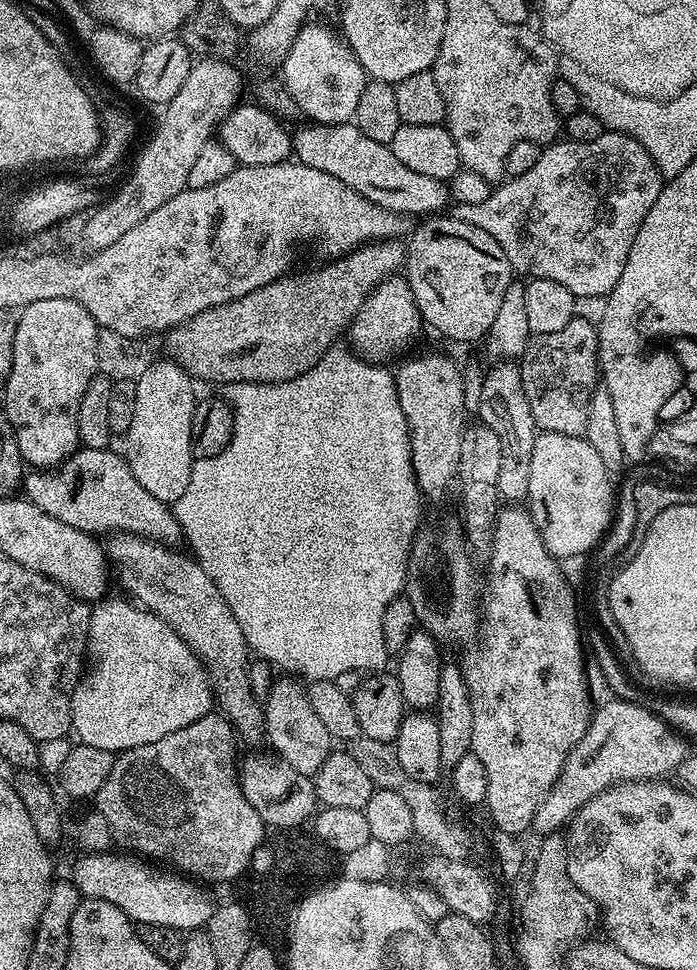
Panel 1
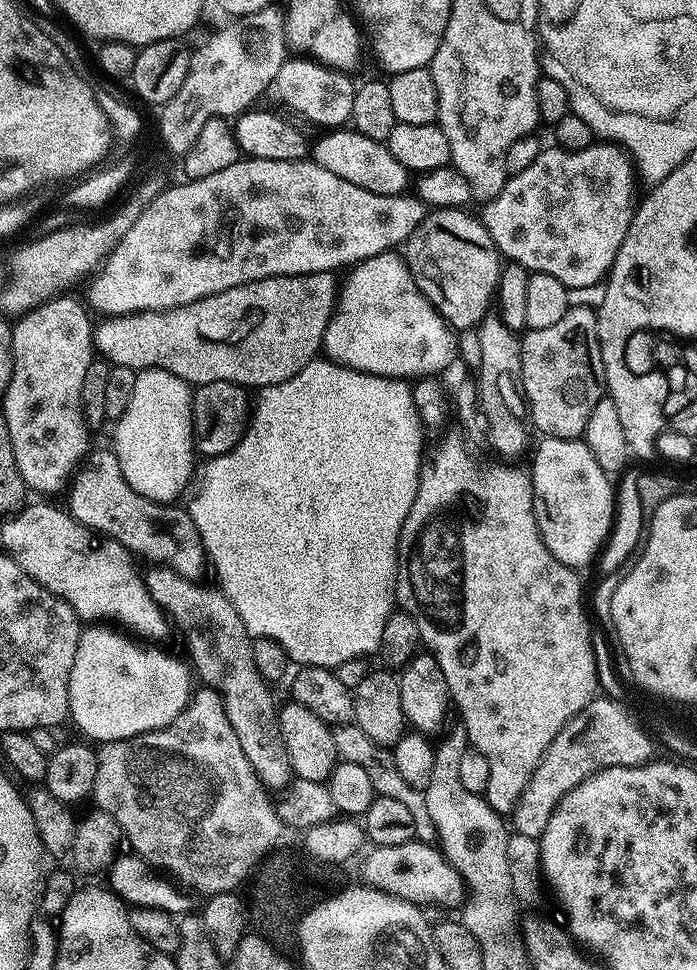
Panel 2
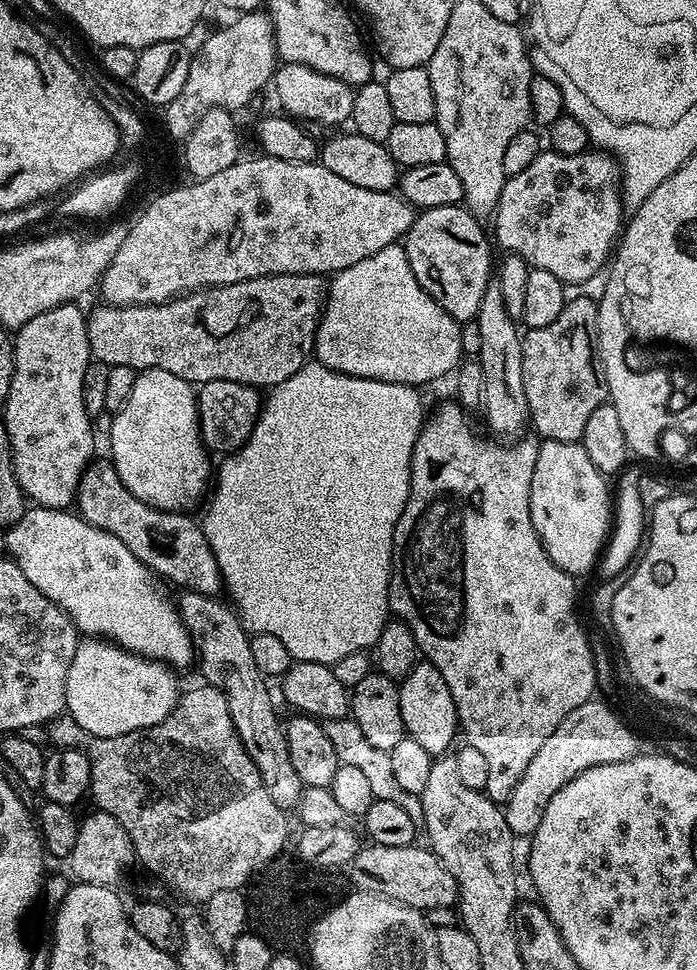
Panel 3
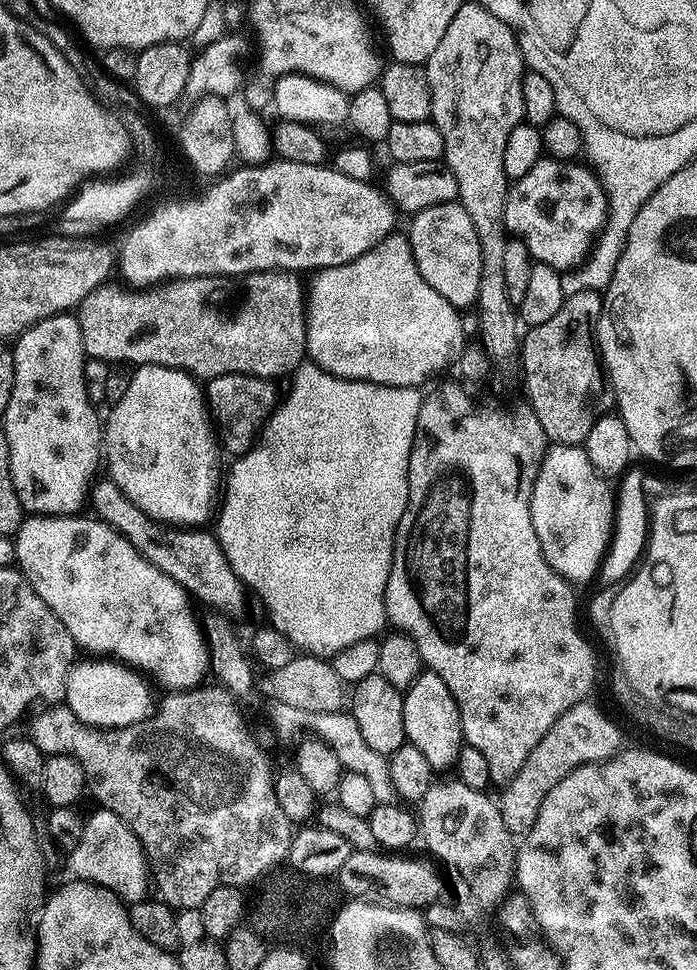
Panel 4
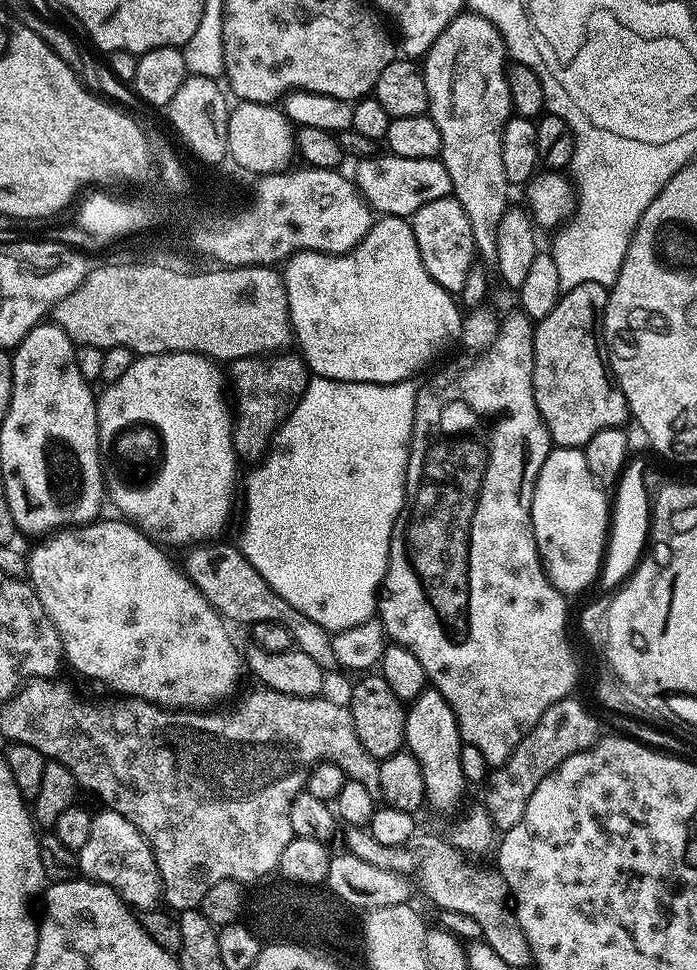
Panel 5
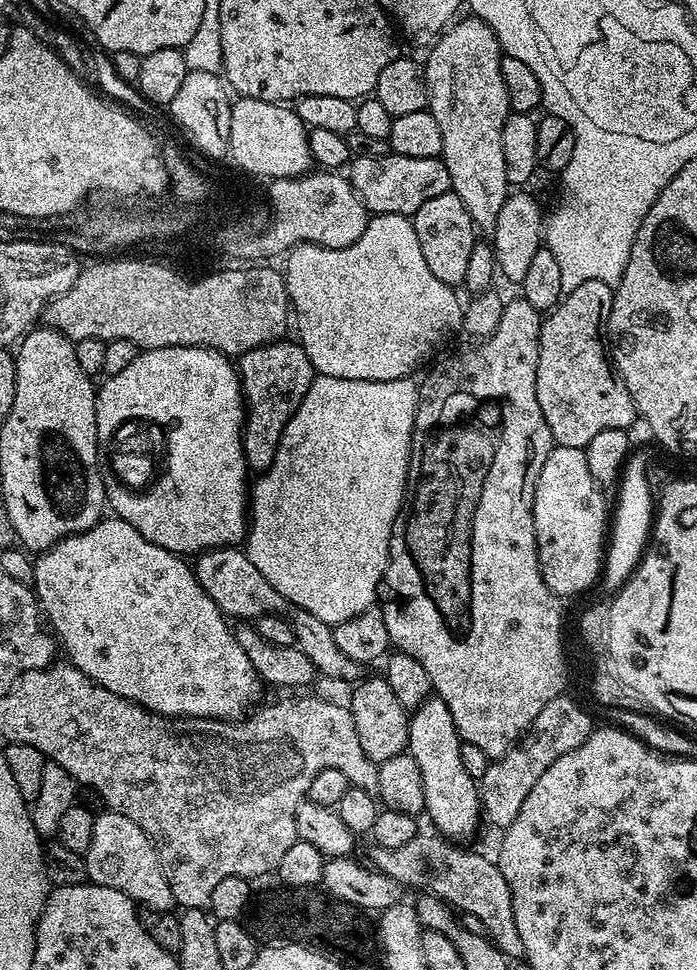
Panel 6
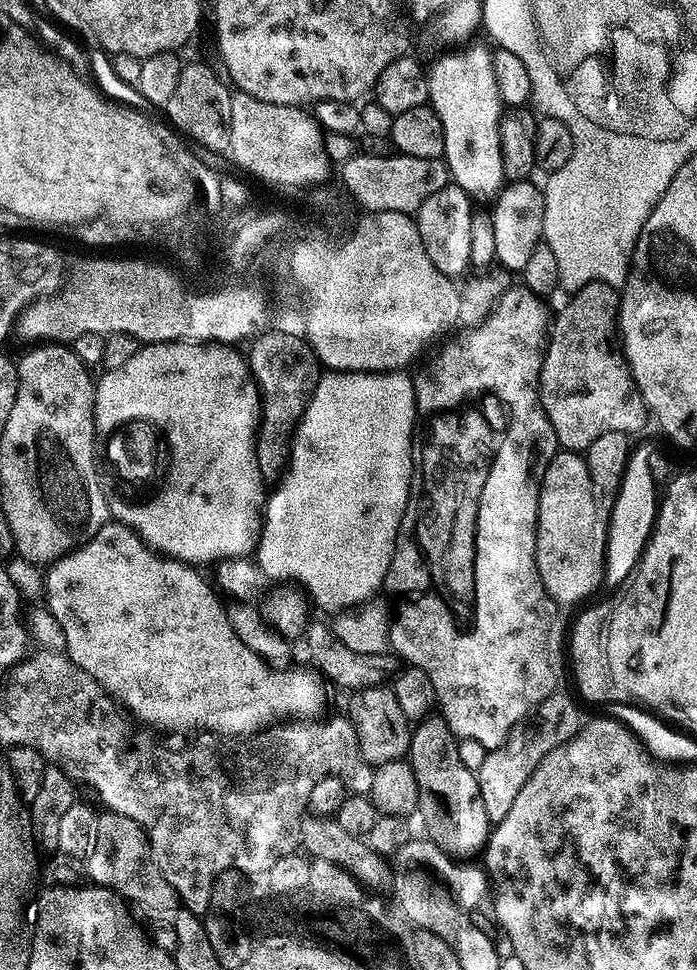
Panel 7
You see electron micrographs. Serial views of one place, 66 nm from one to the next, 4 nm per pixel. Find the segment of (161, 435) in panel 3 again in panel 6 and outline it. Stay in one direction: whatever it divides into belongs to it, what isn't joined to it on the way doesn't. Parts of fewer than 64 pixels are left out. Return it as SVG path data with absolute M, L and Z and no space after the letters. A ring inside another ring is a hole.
M207 346L145 348L137 351L126 370L113 372L107 379L96 394L96 436L108 436L124 416L156 416L156 420L164 420L172 428L172 472L168 472L168 480L152 496L128 496L119 490L107 490L106 504L111 515L130 522L147 540L177 554L199 554L212 548L239 545L246 536L250 469L242 439L246 397L237 365L225 353Z

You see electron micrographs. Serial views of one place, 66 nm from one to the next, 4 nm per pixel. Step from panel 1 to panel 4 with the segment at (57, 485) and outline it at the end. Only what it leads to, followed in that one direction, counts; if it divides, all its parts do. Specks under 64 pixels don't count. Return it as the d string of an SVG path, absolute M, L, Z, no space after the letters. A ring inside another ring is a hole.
M100 478L93 483L90 508L91 504L91 511L99 519L121 532L151 564L182 585L185 592L197 601L200 599L202 603L209 604L213 613L228 618L243 614L245 584L236 576L222 546L211 531L197 530L192 526L165 527L159 520L152 520L142 510L138 510L138 506L134 506L130 498L126 498L126 494L122 494L122 490L118 490L118 486L109 478Z

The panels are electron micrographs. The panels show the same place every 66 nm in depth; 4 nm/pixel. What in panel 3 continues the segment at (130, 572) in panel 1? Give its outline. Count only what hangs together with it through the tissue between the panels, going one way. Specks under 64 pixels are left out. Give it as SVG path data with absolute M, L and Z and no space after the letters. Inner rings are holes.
M184 590L179 593L178 607L180 619L192 635L195 655L200 660L200 672L207 683L224 693L230 706L230 716L236 726L236 732L244 749L258 766L264 779L266 790L276 805L285 810L295 809L305 787L302 778L294 774L290 762L288 739L284 737L282 720L276 717L276 708L272 705L272 696L264 685L265 677L257 671L254 656L251 654L251 642L239 615L216 596L203 596L200 592Z

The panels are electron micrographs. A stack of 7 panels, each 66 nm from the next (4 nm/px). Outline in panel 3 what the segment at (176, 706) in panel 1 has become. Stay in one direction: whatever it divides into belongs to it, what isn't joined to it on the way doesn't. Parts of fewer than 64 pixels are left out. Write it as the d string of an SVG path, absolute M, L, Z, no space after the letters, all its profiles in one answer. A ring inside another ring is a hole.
M103 638L81 639L66 678L67 715L72 716L89 736L121 736L127 732L137 732L139 728L149 728L166 719L175 708L178 699L176 676L177 673L167 664L128 652Z

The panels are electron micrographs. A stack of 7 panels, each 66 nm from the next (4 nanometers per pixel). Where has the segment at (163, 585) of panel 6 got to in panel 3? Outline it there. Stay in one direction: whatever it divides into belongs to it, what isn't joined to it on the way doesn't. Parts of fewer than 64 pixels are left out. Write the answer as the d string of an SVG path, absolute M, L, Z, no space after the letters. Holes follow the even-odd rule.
M32 506L17 524L7 529L8 548L16 565L72 619L77 633L88 638L103 638L128 652L150 660L159 660L173 670L181 670L194 660L194 645L188 627L180 619L180 609L160 593L157 577L106 530L85 522L83 516L63 508Z

